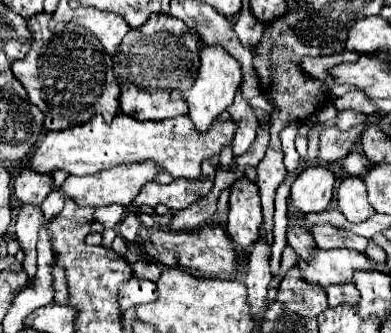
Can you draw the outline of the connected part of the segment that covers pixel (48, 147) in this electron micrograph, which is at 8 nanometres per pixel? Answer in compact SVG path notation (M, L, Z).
M120 113L110 125L104 123L100 115L96 115L84 125L76 125L64 131L48 131L36 153L30 157L30 167L40 173L62 169L70 175L92 175L122 163L156 161L156 165L160 165L162 171L170 173L174 179L196 179L200 175L200 163L206 157L220 153L220 149L232 141L234 133L236 123L224 123L220 119L212 123L208 133L196 133L196 127L188 115L164 121L136 121Z

